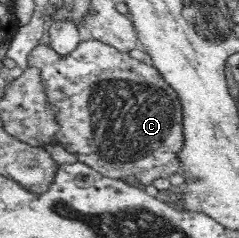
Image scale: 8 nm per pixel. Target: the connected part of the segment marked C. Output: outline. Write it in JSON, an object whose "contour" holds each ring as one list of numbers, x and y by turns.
{"contour":[[97,40,81,41,73,52,64,57,43,44,32,48,27,57,28,66,39,69,48,102,54,106,54,121,58,122,59,128,54,136,56,143,75,154,79,162,94,167,109,178,132,179,149,185,157,178,169,179,171,174,181,172,178,154,185,142,182,106,176,92,152,65,139,62,129,53]]}

